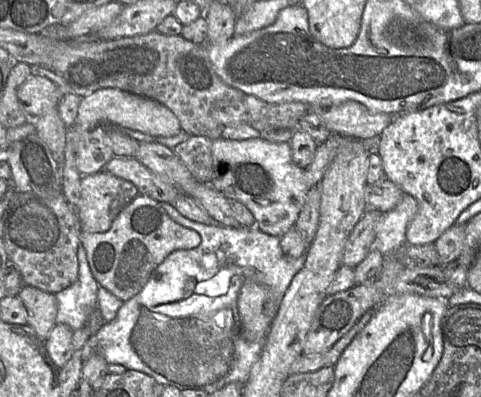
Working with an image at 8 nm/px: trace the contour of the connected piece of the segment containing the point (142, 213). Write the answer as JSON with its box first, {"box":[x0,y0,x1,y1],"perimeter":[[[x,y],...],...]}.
{"box":[81,194,201,301],"perimeter":[[[139,194],[115,218],[108,231],[81,232],[81,243],[86,251],[91,272],[96,281],[122,301],[137,295],[155,269],[176,250],[190,250],[201,243],[194,230],[175,222],[162,203]]]}

